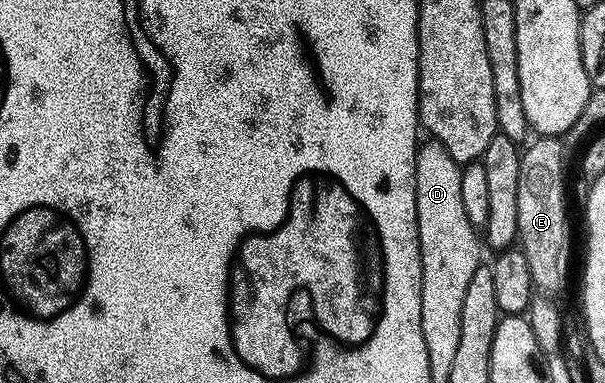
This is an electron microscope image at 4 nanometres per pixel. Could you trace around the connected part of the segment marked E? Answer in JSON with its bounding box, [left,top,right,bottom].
[517,135,573,294]

